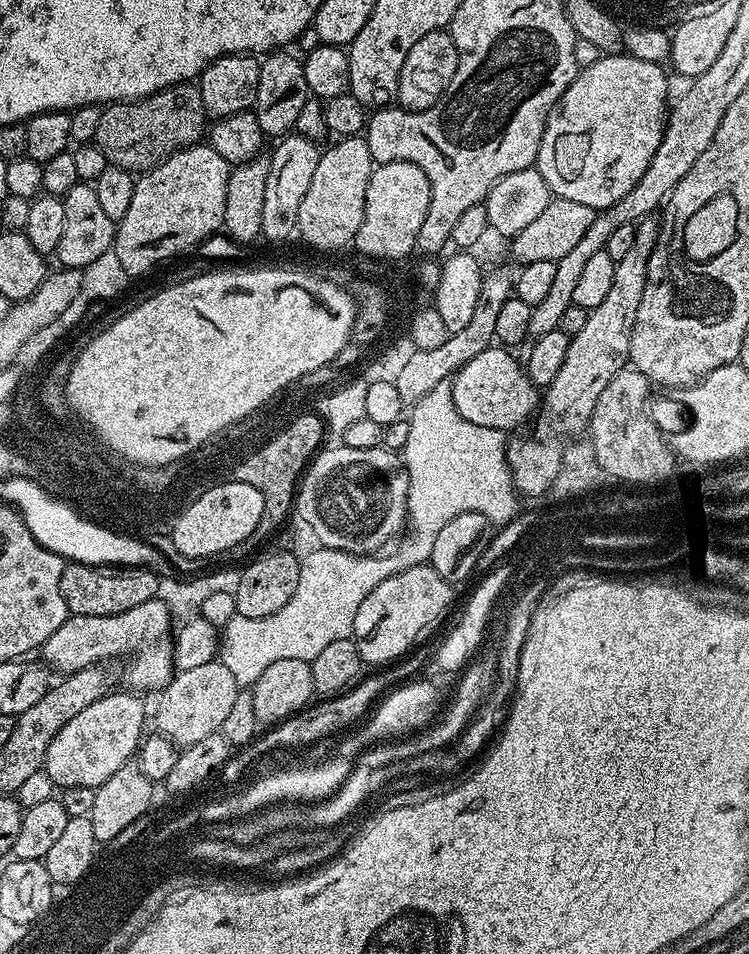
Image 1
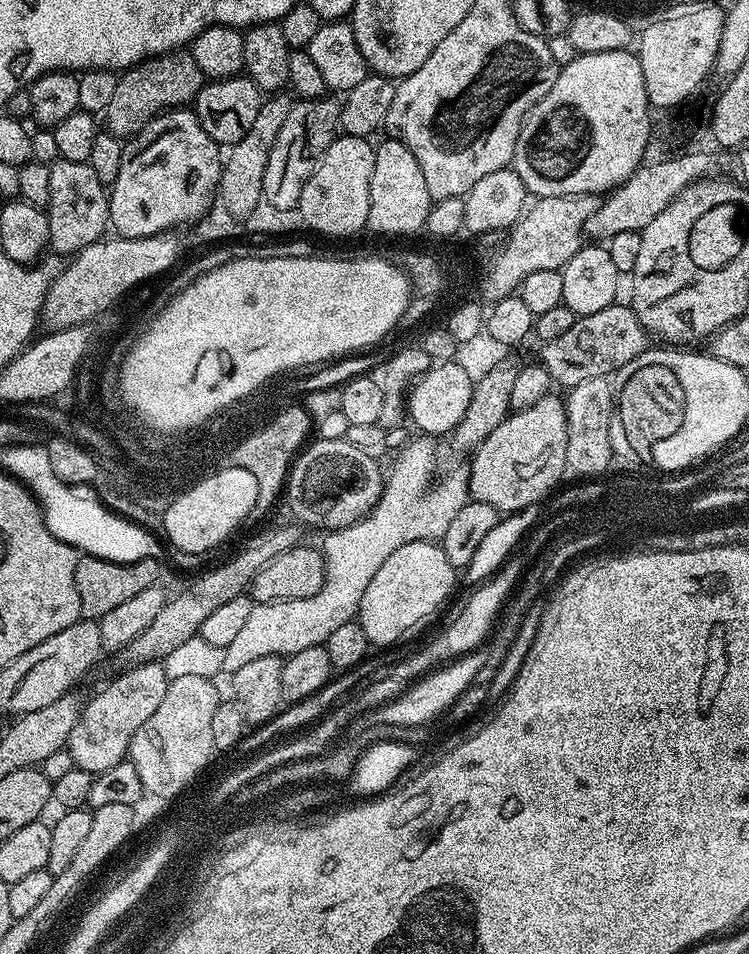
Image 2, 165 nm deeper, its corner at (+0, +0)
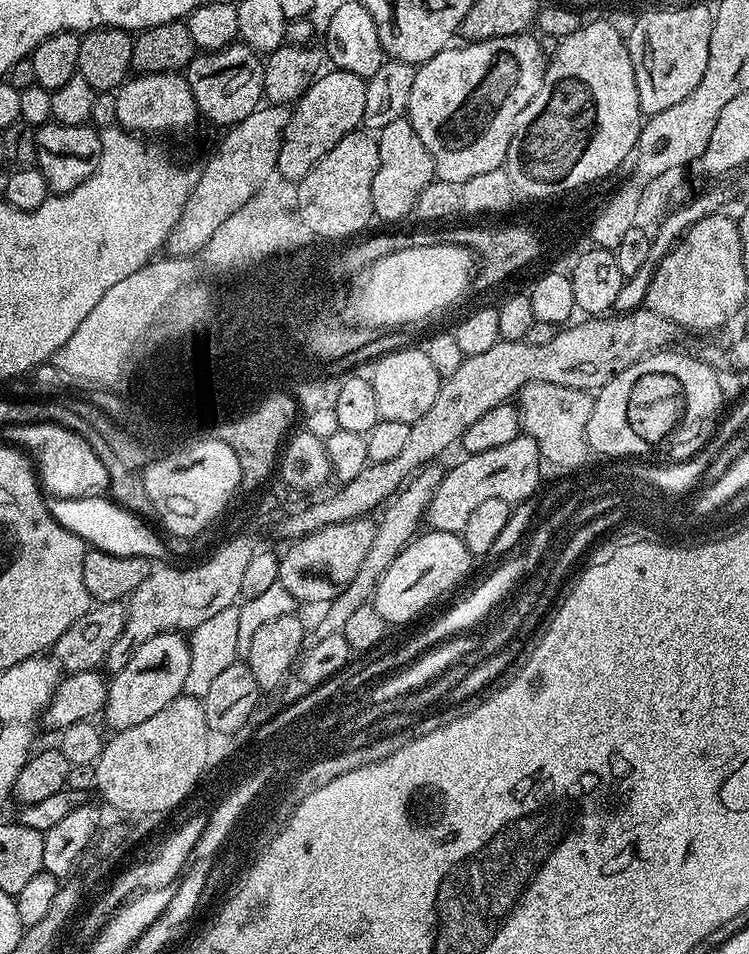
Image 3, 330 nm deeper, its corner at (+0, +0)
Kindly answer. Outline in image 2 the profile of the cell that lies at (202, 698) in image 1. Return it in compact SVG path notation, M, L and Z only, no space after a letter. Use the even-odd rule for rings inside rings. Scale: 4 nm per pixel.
M197 675L169 680L166 695L162 702L158 702L158 710L138 726L138 734L134 734L128 747L128 756L134 762L145 789L153 797L172 796L182 791L214 755L210 730L214 710L222 702L214 684L211 679Z

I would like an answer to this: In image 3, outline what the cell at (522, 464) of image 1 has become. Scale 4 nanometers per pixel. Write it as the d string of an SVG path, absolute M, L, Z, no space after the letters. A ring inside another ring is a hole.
M527 434L515 436L506 446L494 446L494 450L473 452L463 457L452 469L445 471L441 484L434 490L429 502L426 524L434 532L463 533L471 512L490 498L502 498L513 506L530 499L538 492L542 457L538 442Z

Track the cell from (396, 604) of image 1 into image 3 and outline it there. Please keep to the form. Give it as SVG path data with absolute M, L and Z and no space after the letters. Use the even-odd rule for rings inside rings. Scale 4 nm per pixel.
M421 531L405 545L377 582L374 607L387 624L392 620L407 620L408 616L419 611L424 604L432 604L434 598L444 588L448 588L448 585L463 585L472 564L474 558L470 550L466 550L463 535L454 532Z

